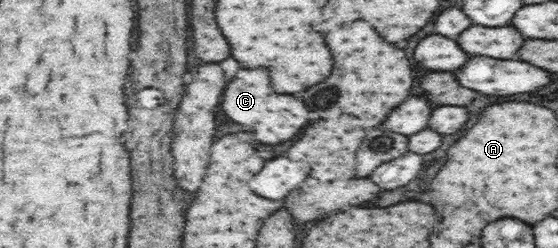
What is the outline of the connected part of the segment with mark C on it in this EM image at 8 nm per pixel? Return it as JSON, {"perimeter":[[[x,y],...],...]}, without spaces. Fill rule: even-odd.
{"perimeter":[[[265,68],[239,70],[225,88],[221,108],[233,122],[247,126],[247,132],[255,132],[259,136],[257,142],[261,144],[279,144],[295,138],[305,126],[309,114],[309,110],[305,110],[305,104],[299,98],[271,92],[269,72]]]}

